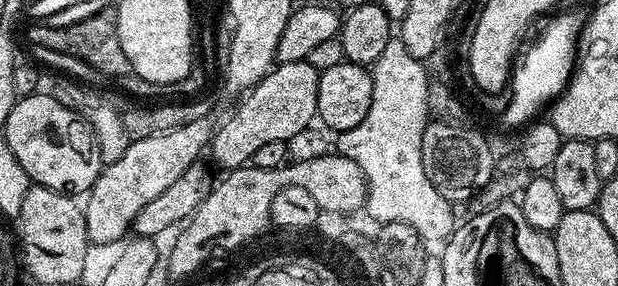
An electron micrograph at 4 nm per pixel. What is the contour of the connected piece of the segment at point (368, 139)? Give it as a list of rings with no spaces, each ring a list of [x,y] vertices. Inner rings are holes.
[[[391,38],[383,54],[373,65],[373,93],[371,94],[371,110],[367,110],[367,118],[359,122],[351,130],[340,133],[336,137],[336,151],[342,156],[351,158],[355,166],[359,166],[361,175],[365,178],[364,211],[369,211],[377,219],[378,225],[399,222],[411,226],[426,242],[432,240],[448,241],[455,231],[453,212],[450,201],[445,200],[435,190],[431,178],[427,178],[427,170],[423,170],[423,130],[431,119],[431,105],[429,102],[430,73],[425,73],[426,65],[415,59],[403,46],[400,38]]]

